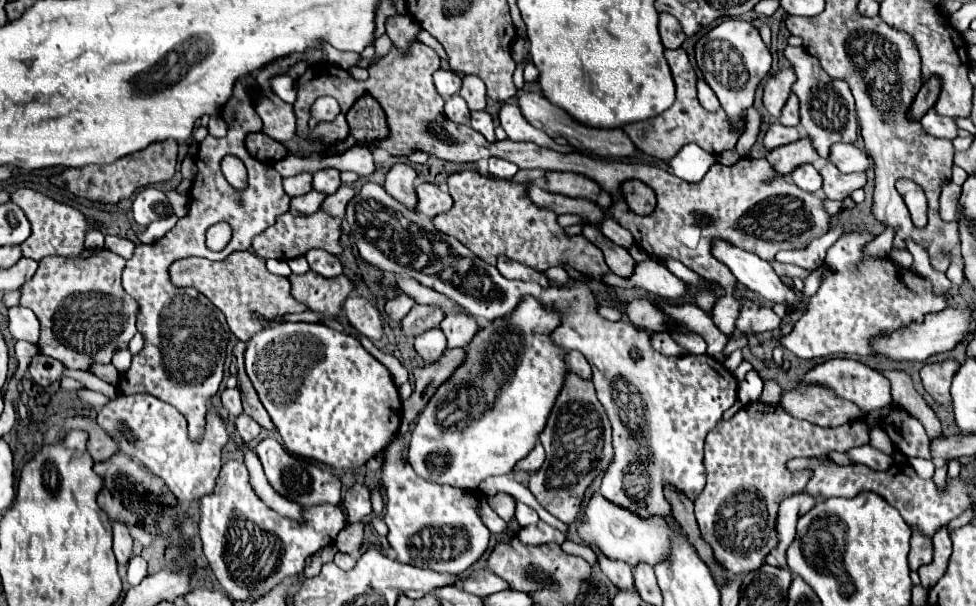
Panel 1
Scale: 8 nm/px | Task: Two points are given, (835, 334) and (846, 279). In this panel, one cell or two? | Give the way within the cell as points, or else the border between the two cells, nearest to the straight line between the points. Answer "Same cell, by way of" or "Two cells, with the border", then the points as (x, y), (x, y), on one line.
Same cell, by way of (845, 326), (839, 306)

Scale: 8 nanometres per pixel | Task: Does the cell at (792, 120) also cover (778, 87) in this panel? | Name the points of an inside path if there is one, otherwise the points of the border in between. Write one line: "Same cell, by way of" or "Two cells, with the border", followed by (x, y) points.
Two cells, with the border (778, 120), (780, 118), (781, 112), (783, 111), (783, 108), (785, 107), (785, 104), (787, 103), (787, 100), (789, 99), (789, 96), (792, 93)

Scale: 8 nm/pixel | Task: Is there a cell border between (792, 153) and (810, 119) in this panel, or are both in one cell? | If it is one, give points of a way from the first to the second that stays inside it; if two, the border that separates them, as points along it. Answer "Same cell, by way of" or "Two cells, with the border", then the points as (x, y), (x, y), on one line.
Two cells, with the border (802, 135), (805, 135), (807, 136), (807, 138), (811, 139), (811, 144), (813, 145), (815, 152), (817, 152), (819, 156)

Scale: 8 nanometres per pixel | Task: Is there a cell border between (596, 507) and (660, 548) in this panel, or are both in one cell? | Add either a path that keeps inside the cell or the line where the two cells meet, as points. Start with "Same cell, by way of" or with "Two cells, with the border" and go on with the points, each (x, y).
Same cell, by way of (611, 540)

